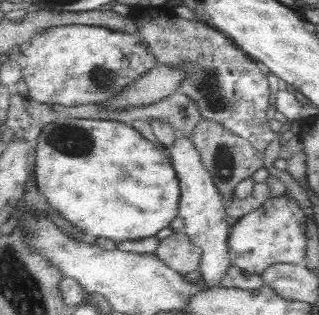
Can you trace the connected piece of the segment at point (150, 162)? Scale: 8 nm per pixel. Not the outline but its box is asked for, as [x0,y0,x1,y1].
[34,117,180,243]

